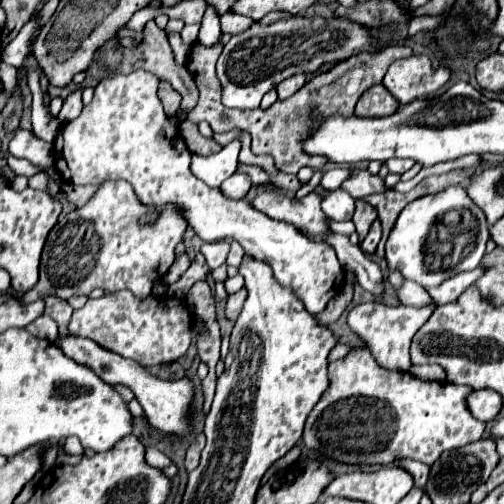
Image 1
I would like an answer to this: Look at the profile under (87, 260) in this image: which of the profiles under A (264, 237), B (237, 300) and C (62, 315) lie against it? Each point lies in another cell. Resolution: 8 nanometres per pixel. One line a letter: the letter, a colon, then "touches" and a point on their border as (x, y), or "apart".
A: touches (144, 205)
B: apart
C: touches (57, 297)

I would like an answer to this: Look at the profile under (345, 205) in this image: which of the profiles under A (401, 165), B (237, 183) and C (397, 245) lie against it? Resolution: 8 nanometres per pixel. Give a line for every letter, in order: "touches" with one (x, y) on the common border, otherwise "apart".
A: apart
B: apart
C: apart

